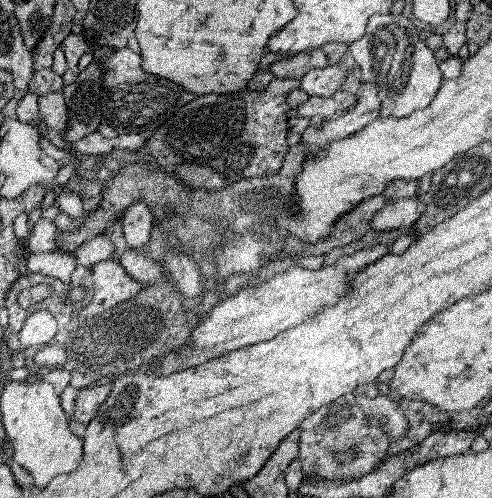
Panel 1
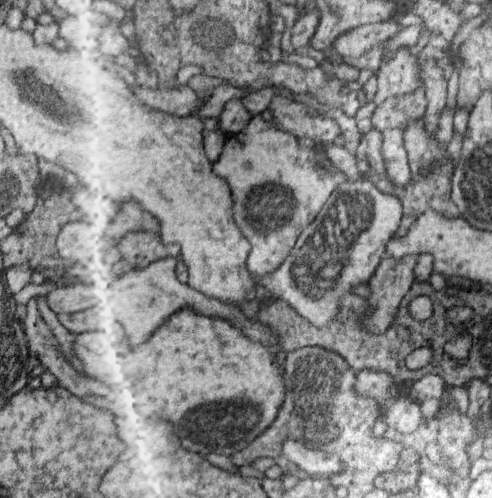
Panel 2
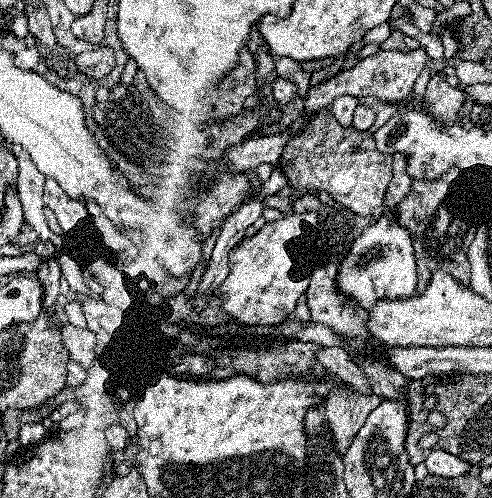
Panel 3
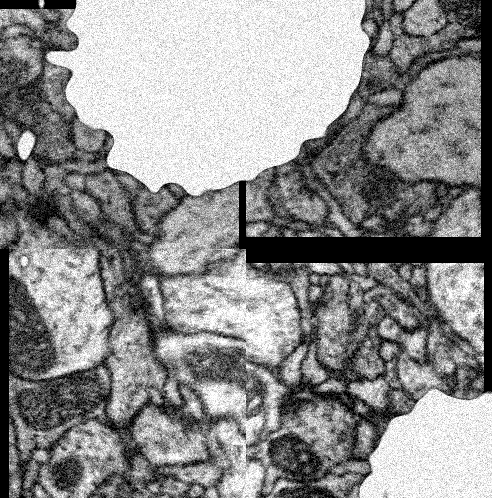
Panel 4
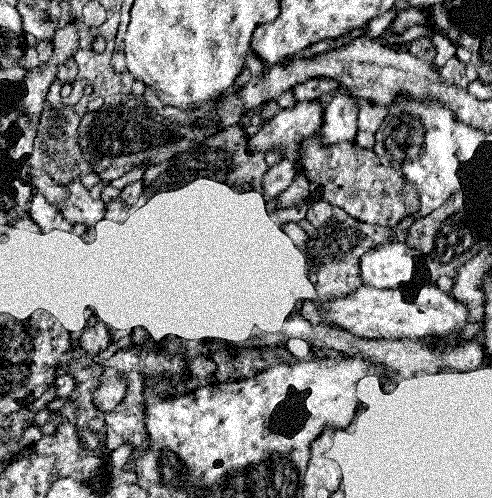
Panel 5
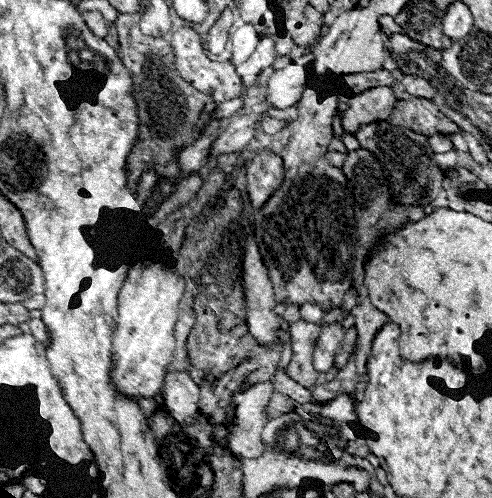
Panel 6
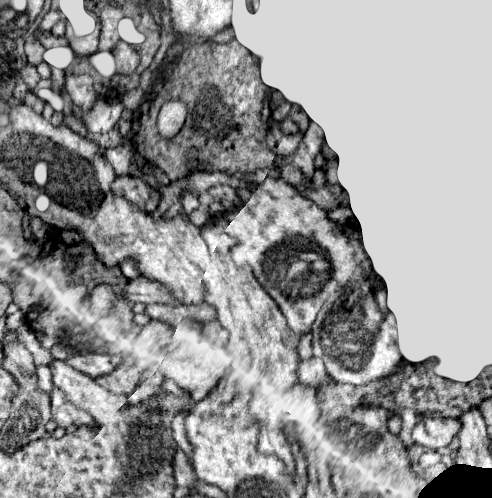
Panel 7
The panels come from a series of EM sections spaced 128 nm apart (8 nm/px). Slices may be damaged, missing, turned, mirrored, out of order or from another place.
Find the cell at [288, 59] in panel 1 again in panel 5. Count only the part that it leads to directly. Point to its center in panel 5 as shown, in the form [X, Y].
[312, 91]

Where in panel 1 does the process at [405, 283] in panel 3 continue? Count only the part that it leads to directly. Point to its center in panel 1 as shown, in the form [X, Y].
[404, 213]

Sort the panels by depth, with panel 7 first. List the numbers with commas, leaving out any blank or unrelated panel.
7, 2, 4, 3, 5, 6, 1

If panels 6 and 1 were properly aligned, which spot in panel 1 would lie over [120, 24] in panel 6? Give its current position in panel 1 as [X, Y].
[81, 384]

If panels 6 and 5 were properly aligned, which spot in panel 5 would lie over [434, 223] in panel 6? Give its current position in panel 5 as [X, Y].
[145, 89]

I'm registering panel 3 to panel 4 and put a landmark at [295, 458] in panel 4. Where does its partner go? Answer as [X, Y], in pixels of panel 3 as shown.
[449, 226]

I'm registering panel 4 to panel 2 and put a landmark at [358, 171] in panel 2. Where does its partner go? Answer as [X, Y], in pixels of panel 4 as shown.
[283, 386]

